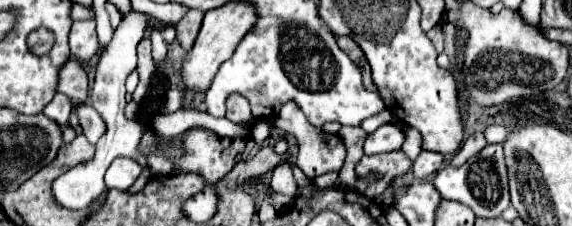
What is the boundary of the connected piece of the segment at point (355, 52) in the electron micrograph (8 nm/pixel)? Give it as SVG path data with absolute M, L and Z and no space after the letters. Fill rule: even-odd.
M339 36L339 38L337 38L337 44L339 44L339 48L341 48L341 50L345 50L345 52L353 58L353 62L361 68L365 88L367 88L367 90L377 90L377 86L373 84L373 78L371 78L371 68L369 68L369 62L367 62L367 58L365 58L363 50L355 44L355 40L353 40L351 36Z

